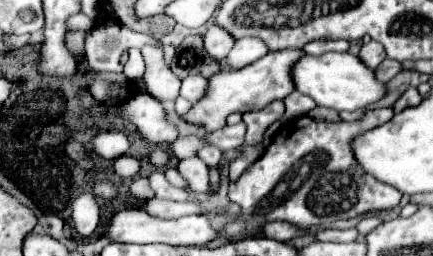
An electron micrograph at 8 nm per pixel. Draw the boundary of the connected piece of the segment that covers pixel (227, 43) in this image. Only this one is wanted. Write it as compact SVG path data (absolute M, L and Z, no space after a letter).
M209 26L209 30L207 30L207 34L203 36L203 46L205 46L205 52L213 58L213 60L217 60L217 62L221 62L227 54L229 54L229 50L233 48L233 44L235 44L235 40L223 30L223 28L219 28L219 26Z

